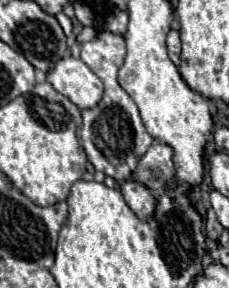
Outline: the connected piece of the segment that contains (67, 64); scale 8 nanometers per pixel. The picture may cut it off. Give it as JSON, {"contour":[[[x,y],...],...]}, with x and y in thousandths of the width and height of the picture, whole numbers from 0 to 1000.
{"contour":[[[328,198],[266,205],[205,253],[205,281],[345,378],[397,378],[450,337],[441,274],[354,205]]]}

